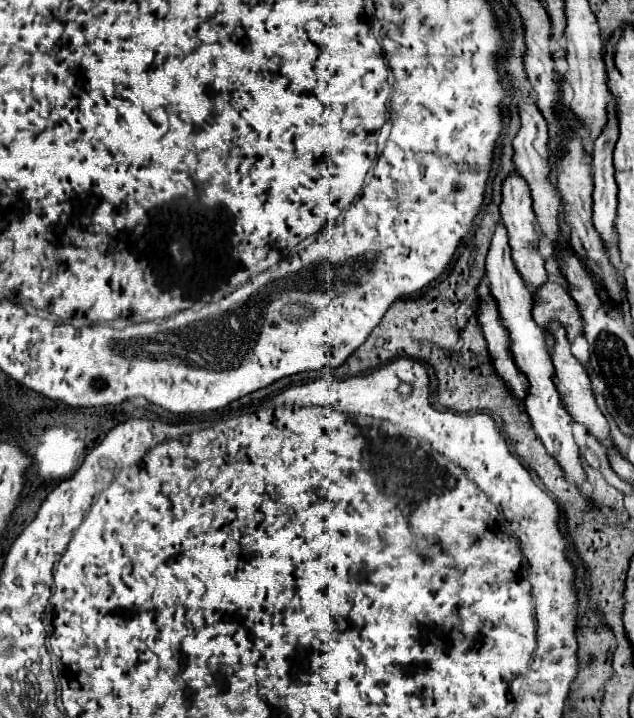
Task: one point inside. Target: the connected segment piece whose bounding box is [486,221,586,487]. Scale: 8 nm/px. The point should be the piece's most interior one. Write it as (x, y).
(528, 349)

